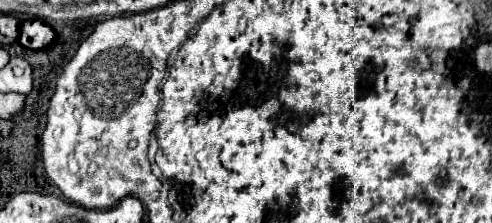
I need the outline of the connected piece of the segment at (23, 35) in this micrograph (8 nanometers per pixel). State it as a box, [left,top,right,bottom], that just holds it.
[18,21,56,51]

